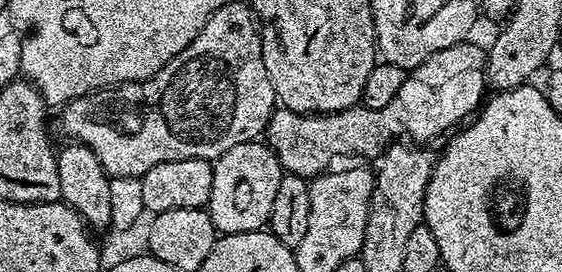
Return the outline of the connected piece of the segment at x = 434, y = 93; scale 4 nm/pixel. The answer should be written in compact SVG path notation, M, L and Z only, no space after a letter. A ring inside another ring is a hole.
M461 43L446 47L430 55L417 69L405 76L401 90L394 100L381 109L357 107L338 113L295 113L277 107L266 130L266 143L274 151L278 163L285 173L293 173L305 179L320 176L329 167L335 166L339 157L379 158L389 145L397 139L407 138L412 143L432 143L439 133L447 134L451 125L459 126L463 117L471 118L481 108L486 92L486 53L476 45Z

